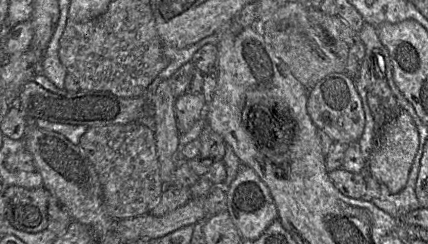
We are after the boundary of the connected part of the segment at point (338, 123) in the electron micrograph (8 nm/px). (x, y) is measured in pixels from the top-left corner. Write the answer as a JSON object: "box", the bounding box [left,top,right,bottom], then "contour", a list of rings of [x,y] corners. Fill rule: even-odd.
{"box":[307,73,365,143],"contour":[[[331,73],[321,79],[309,90],[307,111],[318,130],[325,132],[334,142],[355,143],[358,142],[365,126],[365,113],[360,95],[358,94],[354,79],[345,73]]]}

